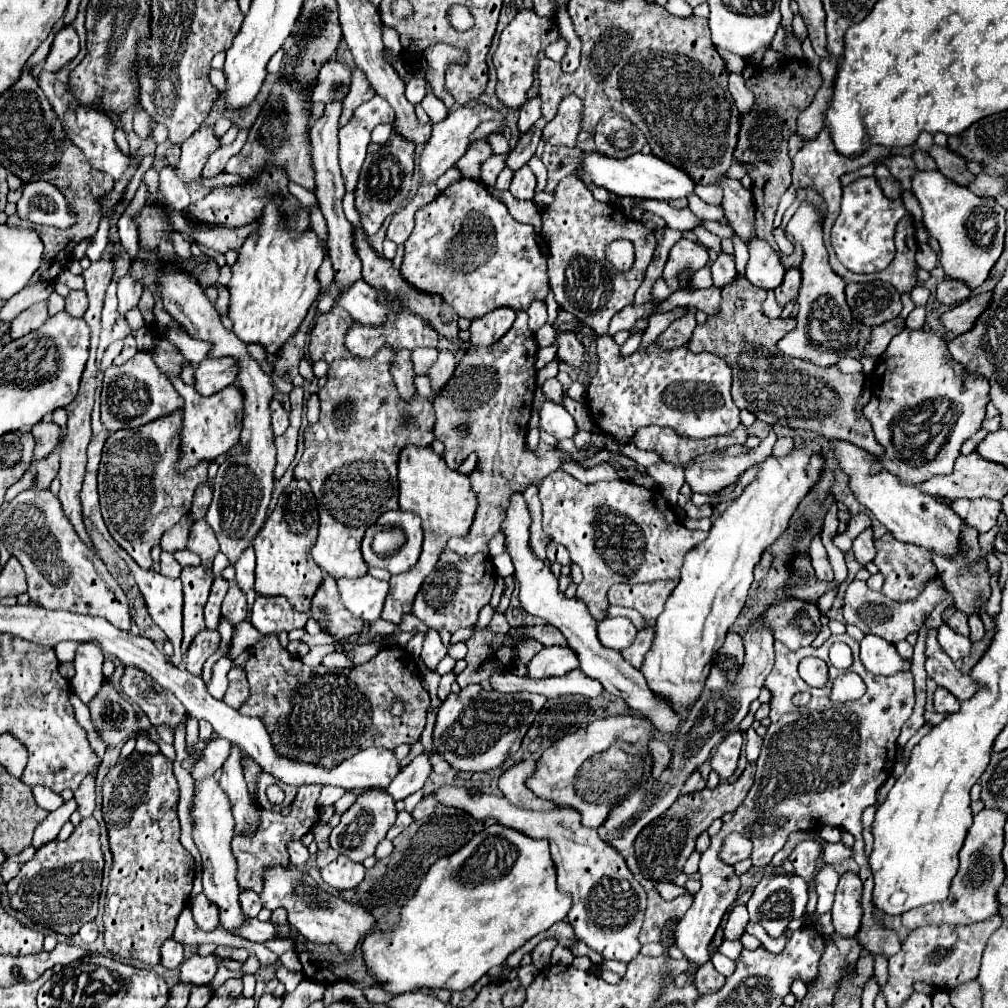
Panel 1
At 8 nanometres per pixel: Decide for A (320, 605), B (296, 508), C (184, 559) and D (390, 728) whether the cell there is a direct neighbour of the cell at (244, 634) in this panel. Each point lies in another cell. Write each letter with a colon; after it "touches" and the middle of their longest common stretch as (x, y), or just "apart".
A: apart
B: apart
C: apart
D: touches (252, 643)

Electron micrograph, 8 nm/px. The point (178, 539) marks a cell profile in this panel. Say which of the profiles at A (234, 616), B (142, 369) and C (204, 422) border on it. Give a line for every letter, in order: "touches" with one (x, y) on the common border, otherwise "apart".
A: apart
B: apart
C: apart

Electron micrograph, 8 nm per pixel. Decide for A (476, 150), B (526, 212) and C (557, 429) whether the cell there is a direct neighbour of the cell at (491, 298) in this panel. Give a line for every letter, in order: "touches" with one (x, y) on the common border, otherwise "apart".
A: touches (471, 177)
B: touches (512, 215)
C: apart

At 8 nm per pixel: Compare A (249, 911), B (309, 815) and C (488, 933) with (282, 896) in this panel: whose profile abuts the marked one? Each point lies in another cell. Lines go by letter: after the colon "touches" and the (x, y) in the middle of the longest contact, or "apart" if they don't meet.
A: touches (260, 901)
B: touches (269, 866)
C: touches (367, 933)

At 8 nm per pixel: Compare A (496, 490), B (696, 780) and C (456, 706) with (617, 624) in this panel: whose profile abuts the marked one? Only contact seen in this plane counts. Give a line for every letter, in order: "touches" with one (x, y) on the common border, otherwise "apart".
A: apart
B: apart
C: apart

